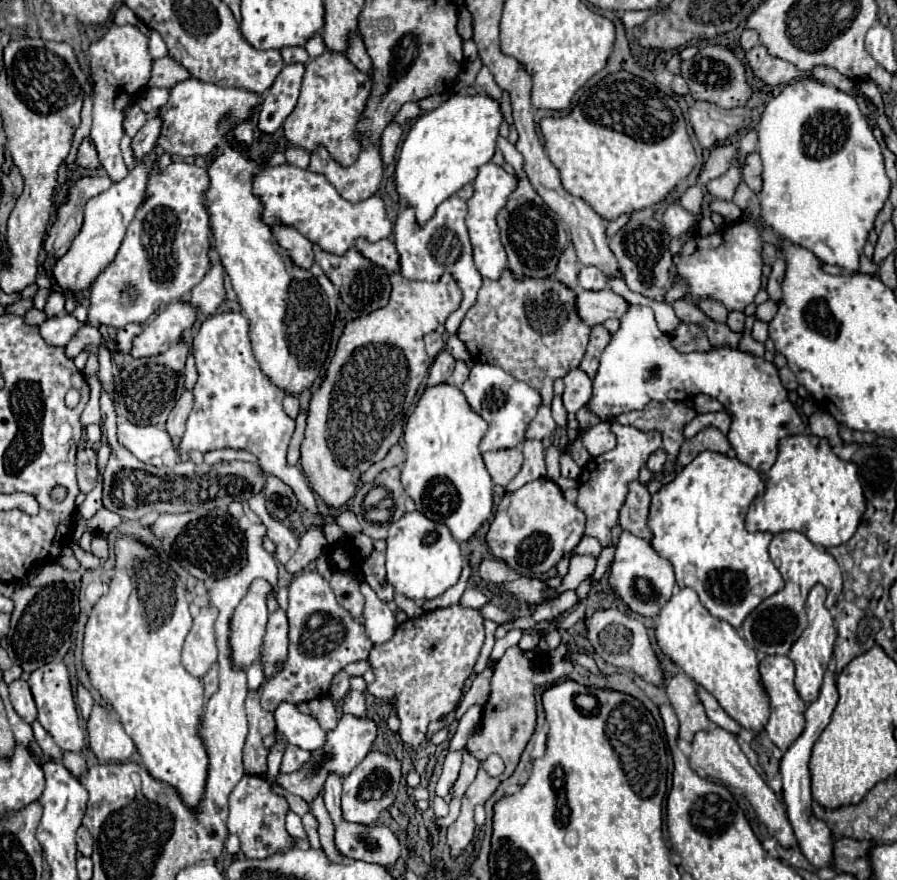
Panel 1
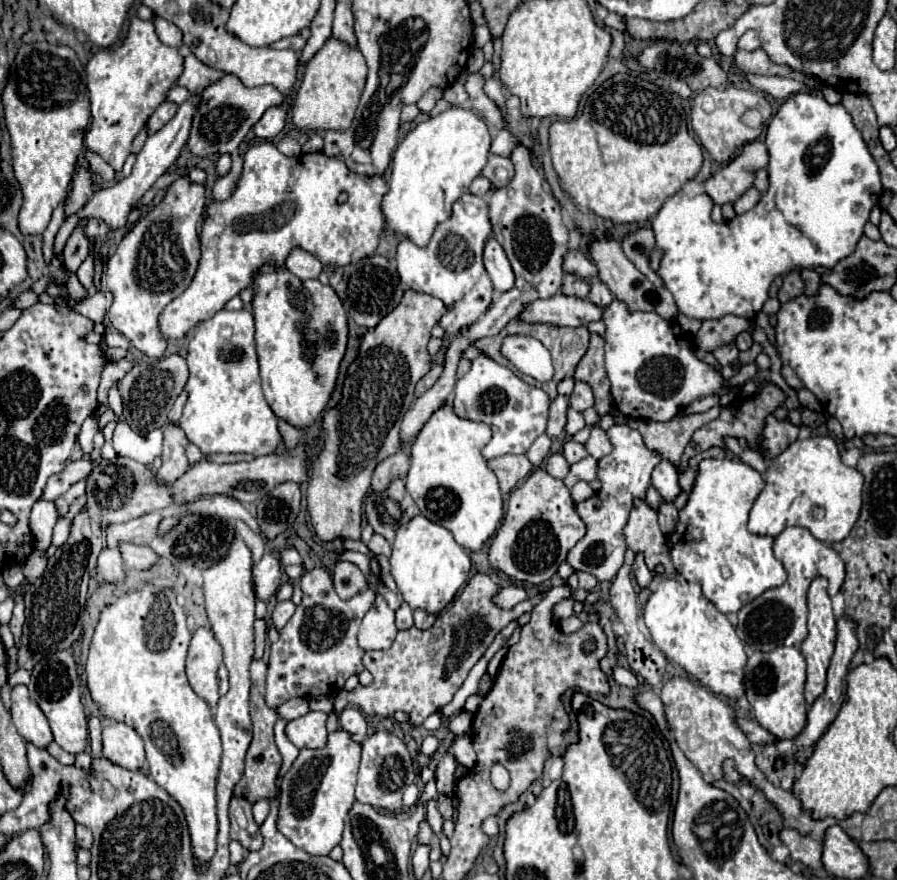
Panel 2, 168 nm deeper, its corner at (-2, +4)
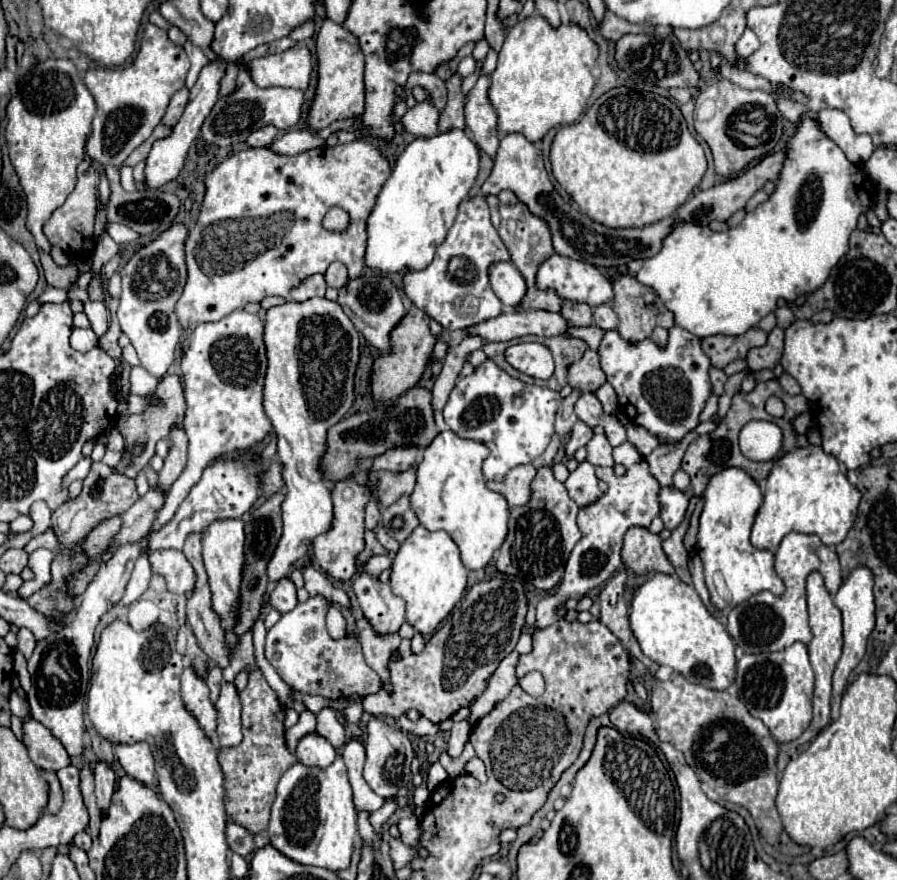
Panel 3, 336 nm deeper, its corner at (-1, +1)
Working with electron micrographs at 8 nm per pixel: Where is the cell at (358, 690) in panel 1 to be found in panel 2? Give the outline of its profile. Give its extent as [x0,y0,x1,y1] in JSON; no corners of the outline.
[339,708,367,744]

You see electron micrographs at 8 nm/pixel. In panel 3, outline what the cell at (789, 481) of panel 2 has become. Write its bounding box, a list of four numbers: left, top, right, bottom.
[752,445,862,551]

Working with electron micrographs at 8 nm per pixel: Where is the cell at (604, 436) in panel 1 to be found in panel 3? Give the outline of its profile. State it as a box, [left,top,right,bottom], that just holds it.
[586,435,626,475]

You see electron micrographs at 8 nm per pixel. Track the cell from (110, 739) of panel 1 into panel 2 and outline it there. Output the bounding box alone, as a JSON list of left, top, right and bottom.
[103,722,145,770]

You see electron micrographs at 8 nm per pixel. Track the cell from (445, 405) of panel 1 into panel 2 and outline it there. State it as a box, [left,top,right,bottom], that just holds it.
[407,406,503,552]

